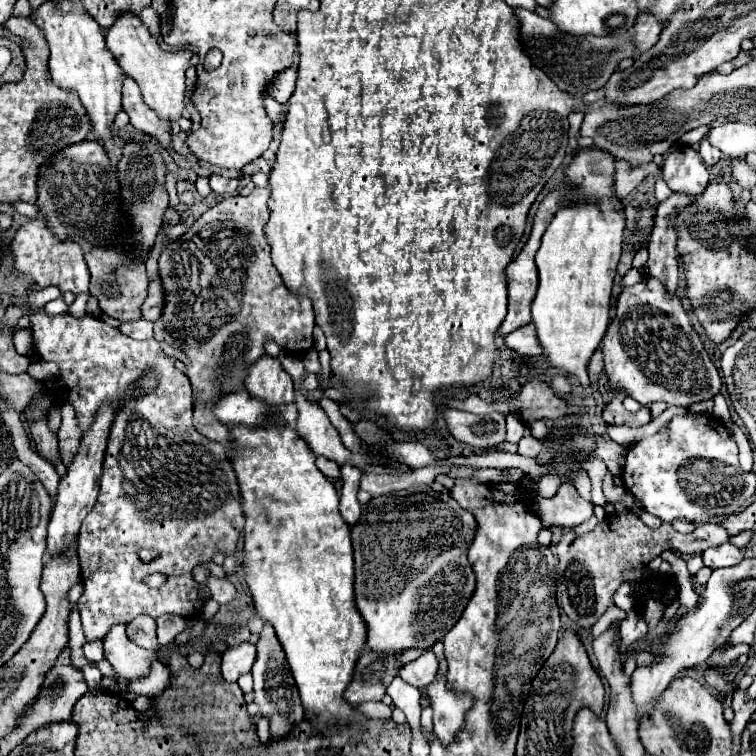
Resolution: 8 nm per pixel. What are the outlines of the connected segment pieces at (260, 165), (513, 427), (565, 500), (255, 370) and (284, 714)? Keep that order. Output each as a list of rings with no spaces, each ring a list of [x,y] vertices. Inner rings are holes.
[[[262,157],[252,161],[250,165],[246,165],[244,169],[242,169],[243,175],[254,175],[258,172],[262,172],[264,174],[269,174],[271,171],[271,165]]]
[[[510,413],[510,415],[506,417],[506,421],[508,421],[508,425],[506,425],[506,429],[508,429],[506,441],[518,443],[518,441],[524,437],[524,433],[526,433],[526,423],[524,423],[522,417],[516,415],[516,413]]]
[[[562,485],[552,499],[536,495],[532,511],[550,527],[574,529],[594,515],[594,503],[582,499],[572,485]]]
[[[262,355],[258,363],[248,369],[244,385],[254,399],[260,399],[270,407],[288,405],[294,401],[292,377],[288,377],[288,373],[280,367],[280,361],[270,355]]]
[[[264,623],[260,641],[256,643],[256,647],[258,647],[258,659],[252,667],[254,703],[258,705],[258,713],[270,721],[270,739],[280,739],[282,735],[288,735],[292,729],[296,729],[304,721],[304,707],[300,703],[298,689],[290,675],[282,645],[278,643],[276,633],[268,623]]]

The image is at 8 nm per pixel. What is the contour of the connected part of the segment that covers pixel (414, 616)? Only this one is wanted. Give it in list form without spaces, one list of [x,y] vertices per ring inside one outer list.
[[[434,489],[398,491],[374,497],[352,527],[352,545],[356,559],[356,607],[366,621],[366,645],[378,653],[398,653],[410,647],[432,647],[460,619],[476,589],[474,571],[466,559],[468,547],[478,525],[472,513],[458,507],[446,493]]]

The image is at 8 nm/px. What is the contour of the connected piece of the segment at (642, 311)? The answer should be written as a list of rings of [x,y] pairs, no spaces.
[[[644,275],[642,281],[620,293],[616,317],[602,339],[602,353],[610,387],[646,407],[654,401],[688,407],[696,401],[712,399],[722,387],[718,369],[710,361],[690,323],[690,313],[682,305],[680,289],[668,291],[652,275]]]

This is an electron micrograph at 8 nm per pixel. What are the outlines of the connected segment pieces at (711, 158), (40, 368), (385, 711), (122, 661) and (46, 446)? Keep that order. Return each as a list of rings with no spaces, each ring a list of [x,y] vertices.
[[[704,137],[704,139],[700,141],[700,145],[698,145],[698,153],[700,153],[700,157],[704,159],[706,165],[716,165],[716,163],[722,159],[722,153],[720,153],[716,147],[712,147],[706,137]]]
[[[41,360],[36,363],[31,363],[27,372],[32,378],[44,381],[47,378],[58,374],[58,366],[56,363]]]
[[[374,701],[374,703],[362,703],[358,705],[358,711],[362,711],[366,717],[370,719],[388,719],[390,717],[390,707],[384,705],[382,701]]]
[[[124,623],[112,625],[108,629],[108,635],[104,635],[102,643],[104,643],[104,657],[126,681],[144,677],[148,673],[152,659],[156,657],[156,651],[146,651],[126,637]]]
[[[46,417],[32,423],[28,427],[28,431],[30,431],[30,435],[38,447],[38,455],[42,455],[42,459],[46,459],[48,463],[56,465],[56,461],[58,461],[58,439],[56,439],[56,435],[50,433],[50,429],[46,425]]]

